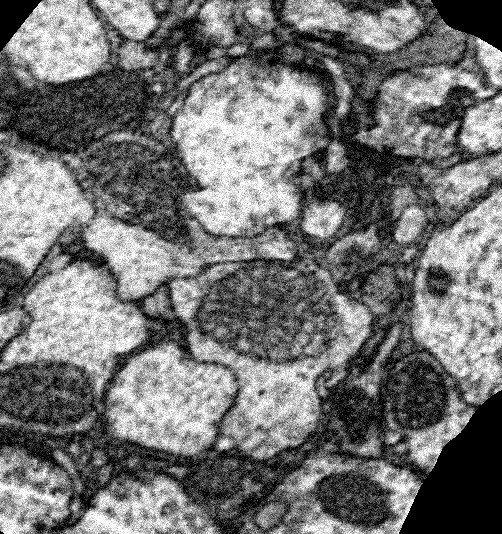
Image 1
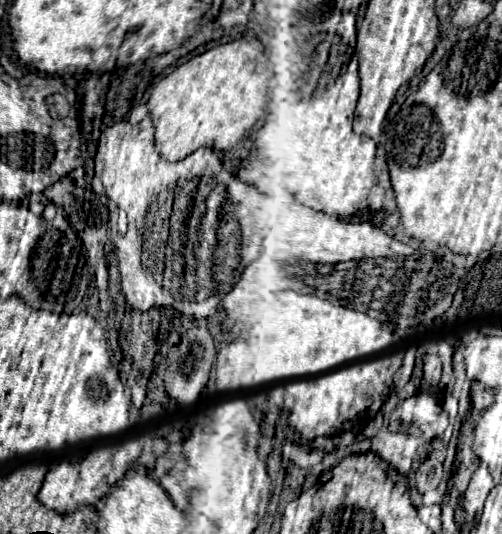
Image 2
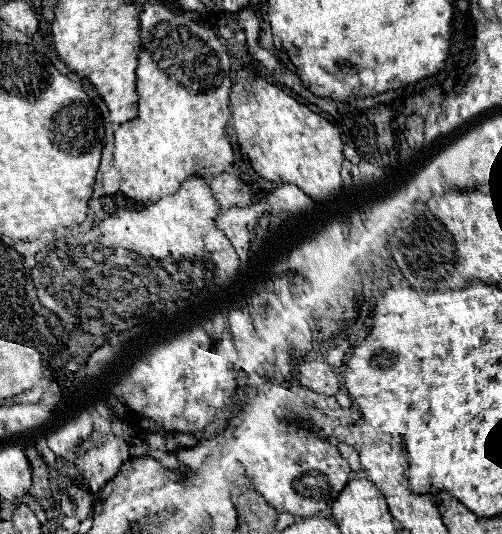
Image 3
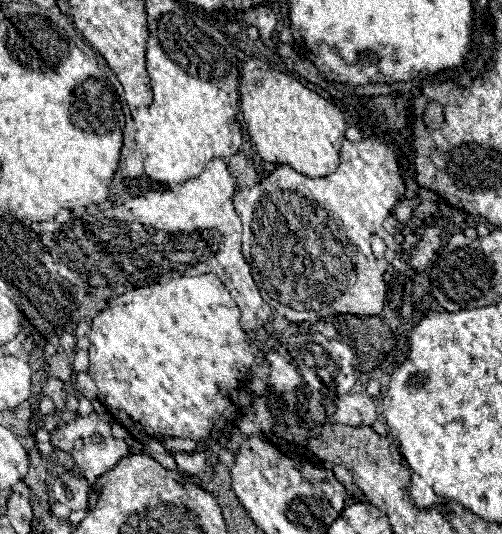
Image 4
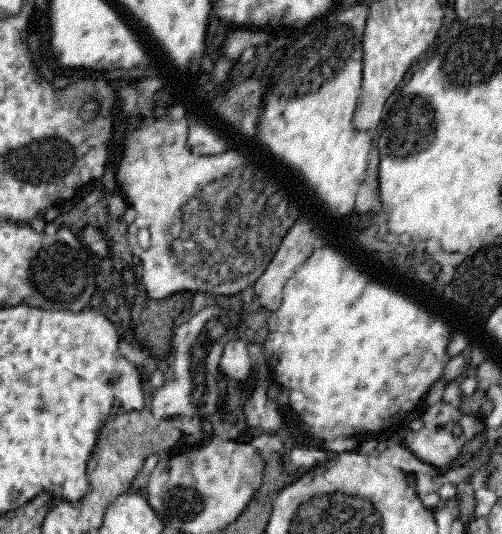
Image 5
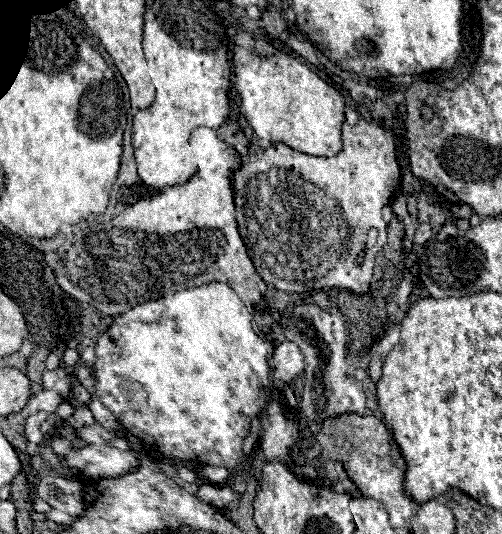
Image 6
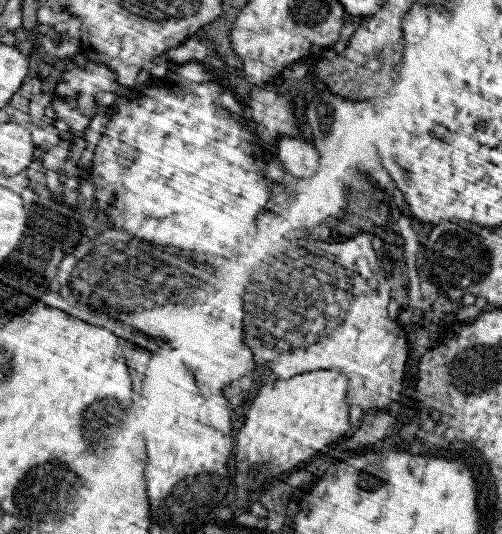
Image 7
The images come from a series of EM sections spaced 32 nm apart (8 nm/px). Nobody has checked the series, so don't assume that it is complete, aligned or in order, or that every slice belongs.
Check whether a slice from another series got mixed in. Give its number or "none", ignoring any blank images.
none

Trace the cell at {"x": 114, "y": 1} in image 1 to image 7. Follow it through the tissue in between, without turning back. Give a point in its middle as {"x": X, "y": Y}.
{"x": 5, "y": 147}

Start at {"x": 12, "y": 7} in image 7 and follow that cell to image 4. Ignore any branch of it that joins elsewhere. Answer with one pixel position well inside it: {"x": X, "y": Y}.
{"x": 19, "y": 511}

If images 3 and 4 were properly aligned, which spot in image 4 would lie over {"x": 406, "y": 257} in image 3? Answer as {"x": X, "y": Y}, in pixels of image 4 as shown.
{"x": 442, "y": 289}

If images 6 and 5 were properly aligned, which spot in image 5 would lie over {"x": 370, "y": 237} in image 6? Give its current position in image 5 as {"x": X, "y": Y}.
{"x": 146, "y": 242}

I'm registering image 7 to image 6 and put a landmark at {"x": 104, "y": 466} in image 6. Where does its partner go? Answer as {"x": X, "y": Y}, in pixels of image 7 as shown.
{"x": 97, "y": 71}

